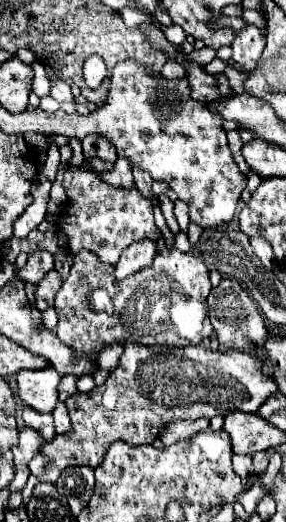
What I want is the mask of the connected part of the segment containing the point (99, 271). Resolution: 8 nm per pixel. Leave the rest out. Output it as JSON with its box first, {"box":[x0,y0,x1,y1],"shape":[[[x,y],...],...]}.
{"box":[55,249,213,357],"shape":[[[163,249],[151,267],[123,281],[115,279],[115,267],[99,263],[89,251],[79,251],[73,257],[69,277],[55,297],[55,311],[59,315],[57,335],[71,347],[91,347],[95,357],[103,343],[119,339],[167,347],[197,345],[213,331],[207,315],[209,291],[209,269],[203,259],[177,249]]]}

